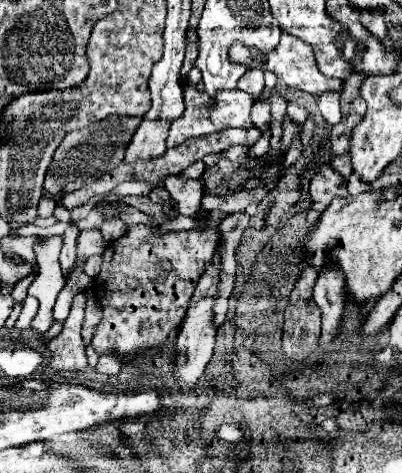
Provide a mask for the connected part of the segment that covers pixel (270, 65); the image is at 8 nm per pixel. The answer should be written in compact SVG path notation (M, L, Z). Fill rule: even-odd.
M282 35L276 51L272 51L272 55L260 63L260 69L272 71L288 87L306 91L314 97L320 97L328 91L338 95L342 93L344 81L324 77L314 59L312 47L292 35Z

